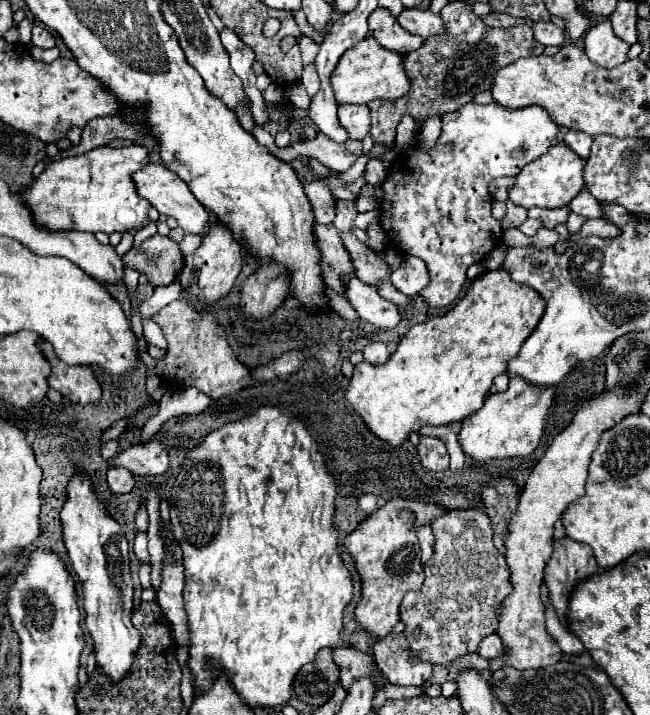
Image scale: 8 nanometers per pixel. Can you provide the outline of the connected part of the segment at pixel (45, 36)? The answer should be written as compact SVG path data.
M35 25L33 27L33 37L31 37L31 43L35 47L41 47L41 49L51 49L55 47L55 37L41 25Z

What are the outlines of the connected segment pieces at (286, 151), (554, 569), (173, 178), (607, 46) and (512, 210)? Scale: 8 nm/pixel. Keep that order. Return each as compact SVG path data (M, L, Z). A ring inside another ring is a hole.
M253 127L251 135L261 143L265 145L275 157L283 159L283 161L293 161L297 159L299 155L303 157L313 157L317 161L321 161L327 169L335 171L335 173L341 173L341 171L347 171L353 161L357 159L355 155L351 155L343 143L335 143L331 141L329 137L325 137L323 133L317 133L317 137L313 141L299 141L299 143L291 143L283 149L279 149L273 141L273 135L269 131L265 131L263 127Z
M569 537L553 539L553 553L545 565L545 583L549 587L551 603L563 623L571 589L597 571L599 567L589 545L577 543Z
M149 163L145 165L143 169L135 171L133 175L133 183L137 187L137 193L141 199L149 201L157 211L159 215L165 215L165 217L175 217L179 221L179 227L185 229L185 233L195 233L195 235L201 235L205 231L205 225L207 225L207 209L195 199L195 195L189 191L187 183L181 181L173 171L165 169L163 165L159 163Z
M609 19L587 29L587 33L583 35L583 43L589 59L599 63L605 69L613 69L615 65L621 65L627 61L629 45L613 33Z
M507 199L507 215L501 221L503 229L507 231L511 227L519 227L523 221L525 221L525 209L523 207L517 207L511 199Z

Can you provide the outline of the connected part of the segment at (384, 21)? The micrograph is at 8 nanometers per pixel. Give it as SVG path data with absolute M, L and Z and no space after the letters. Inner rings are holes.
M377 7L371 15L369 15L369 33L387 49L397 51L401 55L407 55L415 49L419 49L423 45L423 37L411 35L409 31L401 29L399 23L391 25L391 13L383 7Z

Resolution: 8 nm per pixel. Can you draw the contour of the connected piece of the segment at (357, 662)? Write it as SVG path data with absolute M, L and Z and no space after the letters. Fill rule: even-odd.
M333 647L333 661L341 671L341 683L345 683L345 689L351 685L351 681L363 677L365 673L383 679L377 665L373 665L373 659L363 651L355 651L353 647Z

